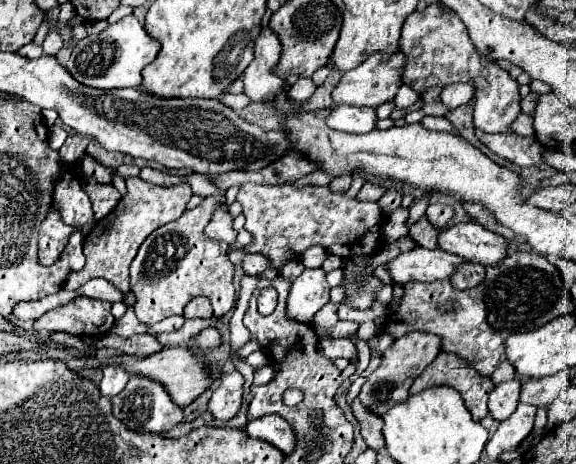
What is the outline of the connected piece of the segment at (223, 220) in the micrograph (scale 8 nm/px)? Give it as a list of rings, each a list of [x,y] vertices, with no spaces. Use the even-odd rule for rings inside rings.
[[[220,207],[216,209],[212,221],[206,225],[204,229],[204,235],[208,239],[216,239],[216,241],[226,241],[228,245],[232,245],[236,241],[236,231],[232,229],[232,217],[226,213],[226,207]]]

